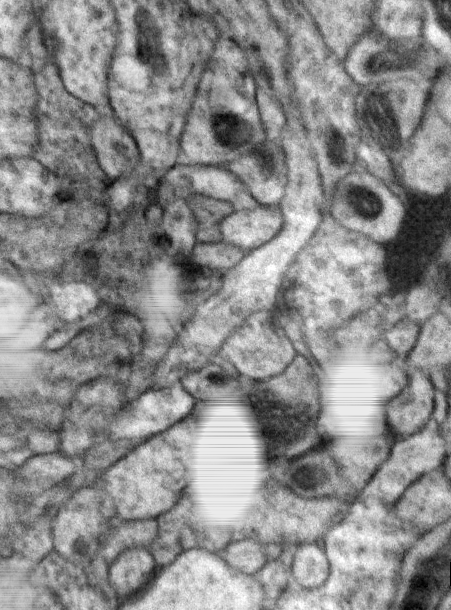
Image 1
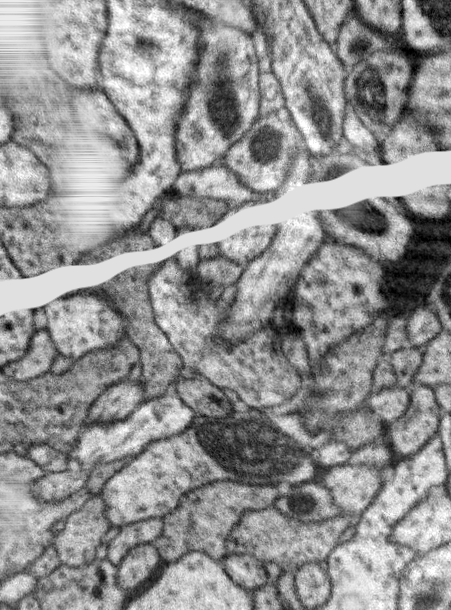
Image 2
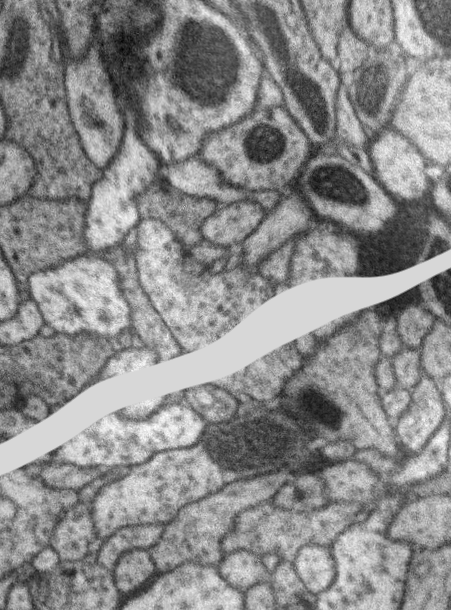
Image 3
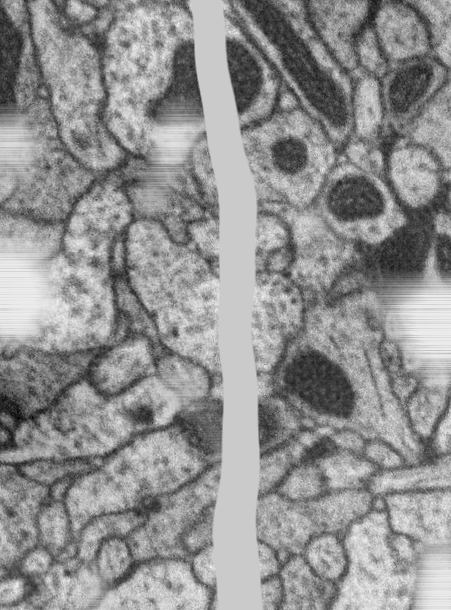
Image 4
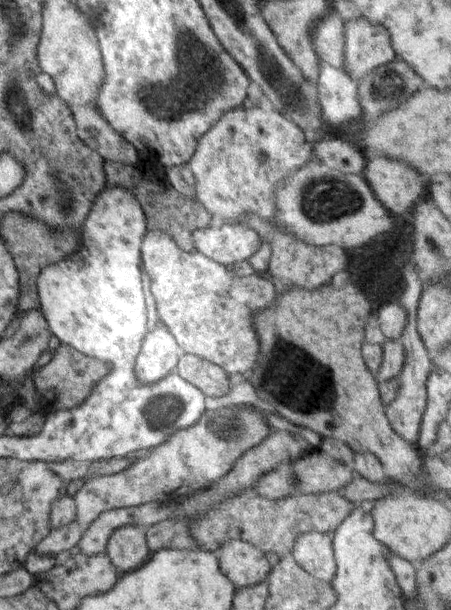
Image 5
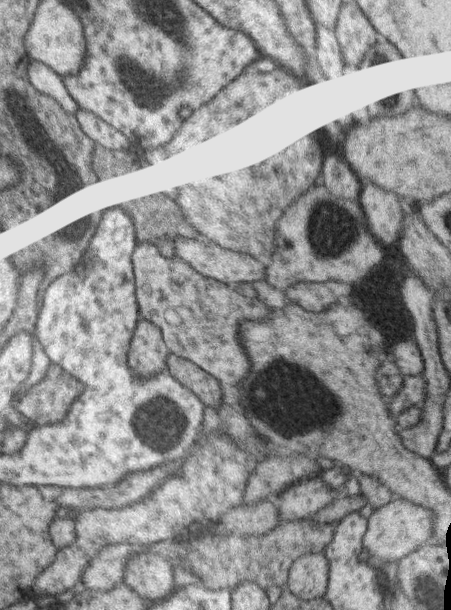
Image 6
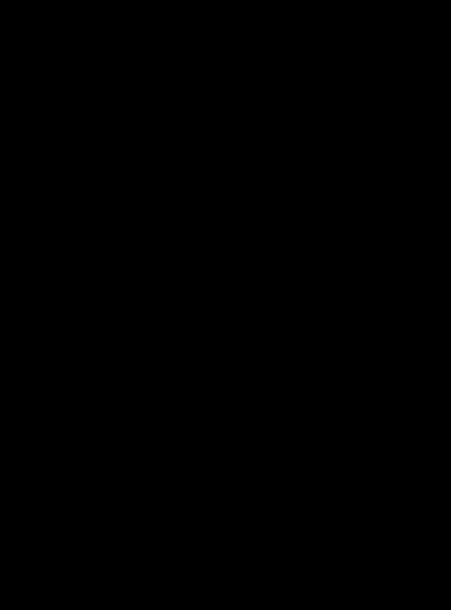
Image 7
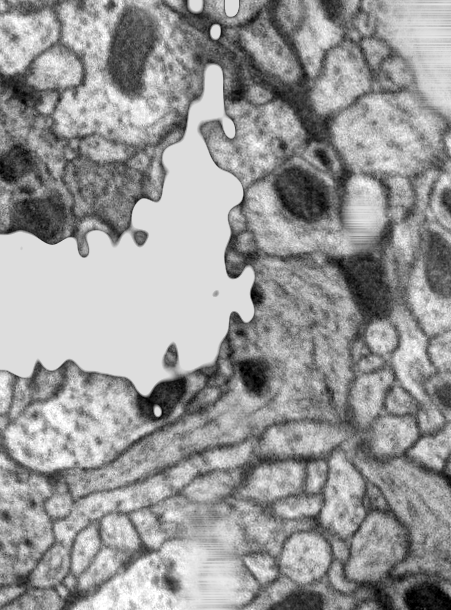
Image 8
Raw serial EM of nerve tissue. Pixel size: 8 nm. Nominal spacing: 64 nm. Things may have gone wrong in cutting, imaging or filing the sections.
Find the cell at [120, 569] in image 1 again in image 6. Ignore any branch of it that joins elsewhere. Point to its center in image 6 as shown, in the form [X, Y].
[150, 577]

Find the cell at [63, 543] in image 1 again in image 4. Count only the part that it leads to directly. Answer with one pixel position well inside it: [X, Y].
[54, 531]

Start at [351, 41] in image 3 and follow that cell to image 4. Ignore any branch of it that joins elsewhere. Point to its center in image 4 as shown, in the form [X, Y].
[369, 54]

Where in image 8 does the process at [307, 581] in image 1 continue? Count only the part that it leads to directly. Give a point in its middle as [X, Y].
[305, 558]

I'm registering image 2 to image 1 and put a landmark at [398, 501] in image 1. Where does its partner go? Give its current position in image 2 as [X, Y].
[403, 520]

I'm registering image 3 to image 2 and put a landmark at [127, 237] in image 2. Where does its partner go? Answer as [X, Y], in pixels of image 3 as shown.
[118, 237]

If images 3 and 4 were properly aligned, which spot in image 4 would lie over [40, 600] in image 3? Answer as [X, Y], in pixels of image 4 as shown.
[26, 595]

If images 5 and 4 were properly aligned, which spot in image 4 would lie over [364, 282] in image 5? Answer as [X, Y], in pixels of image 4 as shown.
[377, 283]

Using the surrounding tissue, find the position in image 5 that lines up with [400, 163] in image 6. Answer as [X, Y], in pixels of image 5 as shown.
[406, 143]

